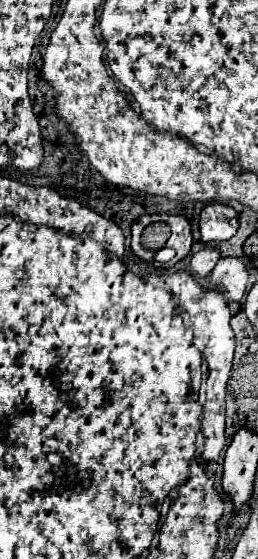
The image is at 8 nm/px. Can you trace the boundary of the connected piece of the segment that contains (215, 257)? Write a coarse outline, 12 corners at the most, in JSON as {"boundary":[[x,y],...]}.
{"boundary":[[216,248],[192,254],[190,266],[198,276],[208,276],[218,260]]}

